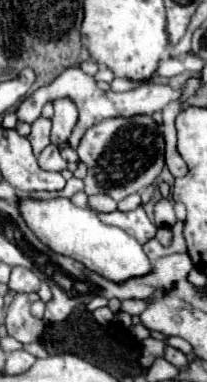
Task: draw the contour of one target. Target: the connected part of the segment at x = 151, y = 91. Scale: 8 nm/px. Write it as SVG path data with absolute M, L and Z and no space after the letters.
M67 68L65 72L61 72L51 84L47 86L41 86L37 88L31 96L27 96L19 106L17 106L17 118L21 122L35 122L37 118L41 116L44 105L49 101L54 101L55 98L71 98L77 108L79 108L79 122L75 126L71 134L71 148L77 148L79 146L79 140L83 136L83 132L87 128L91 128L93 124L101 122L103 118L117 118L117 116L137 116L137 114L153 114L157 110L163 110L169 102L173 100L179 100L181 98L181 90L173 90L171 86L165 86L165 84L155 84L155 82L149 82L149 84L143 84L135 90L129 90L129 92L103 92L97 88L97 80L89 74L85 74L83 70L79 68Z

